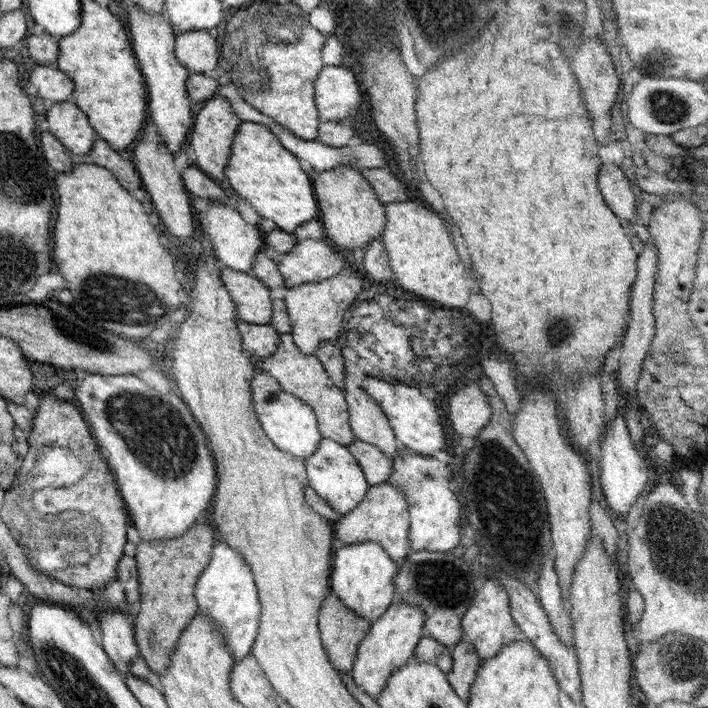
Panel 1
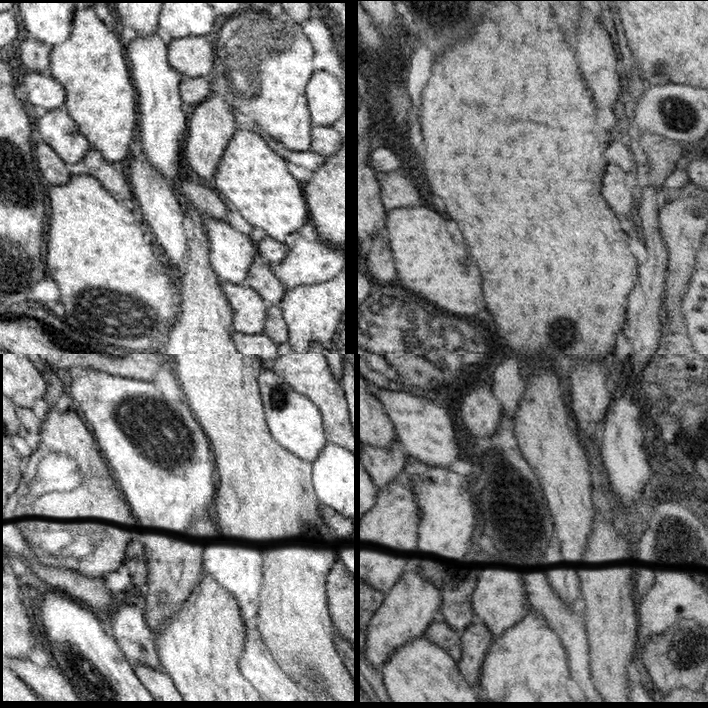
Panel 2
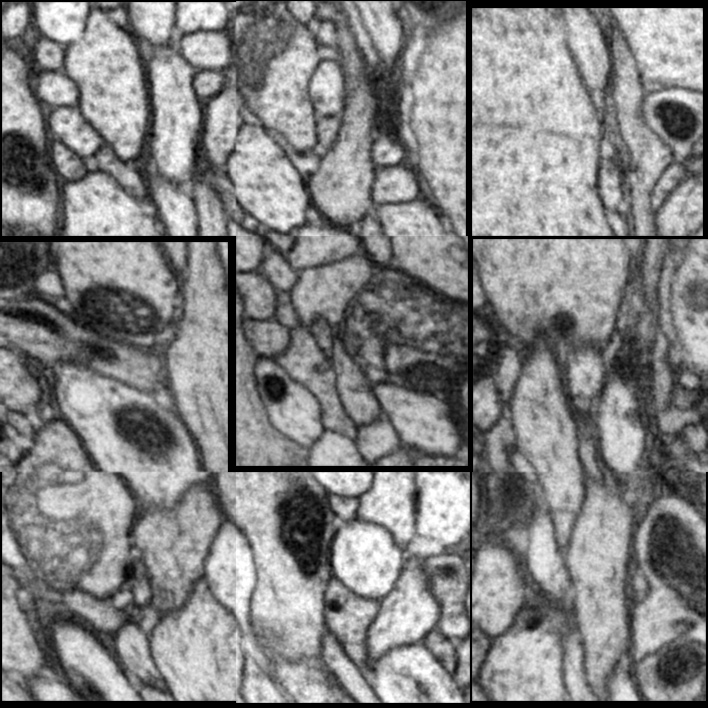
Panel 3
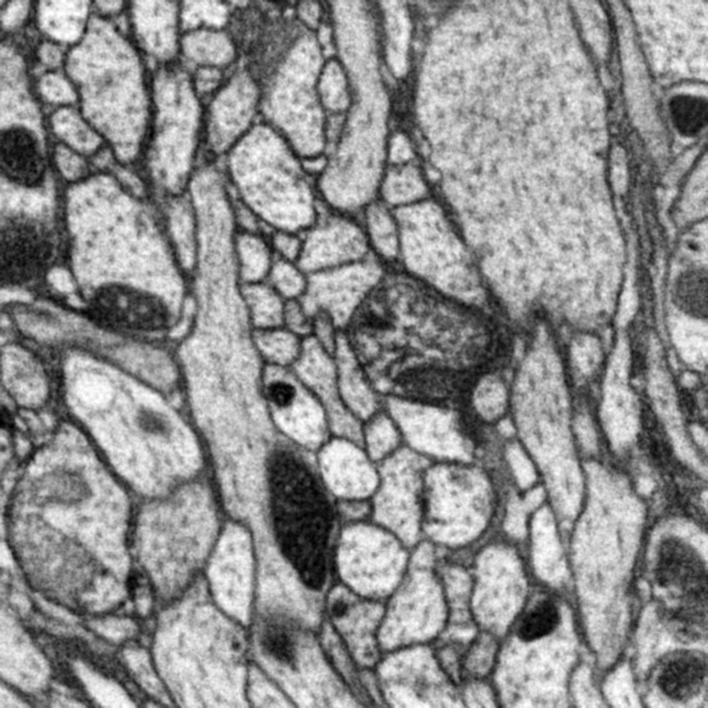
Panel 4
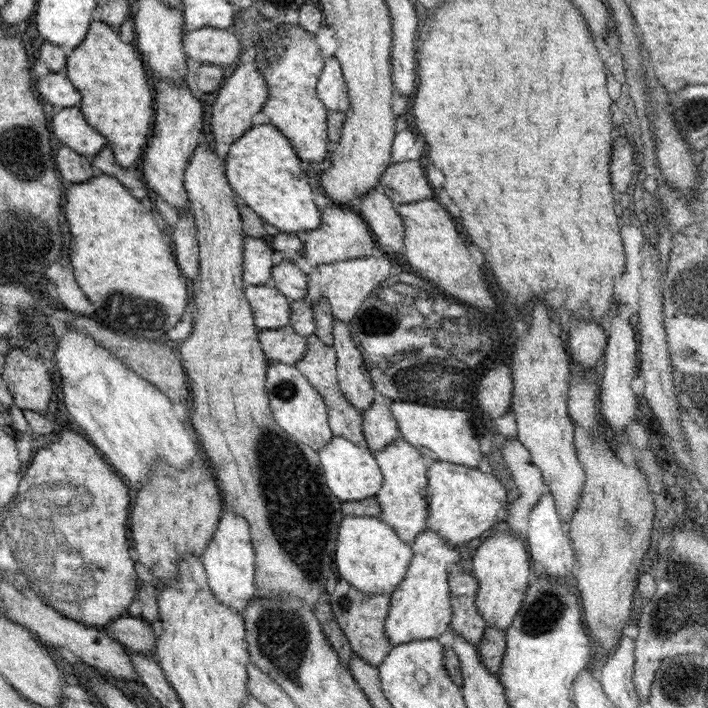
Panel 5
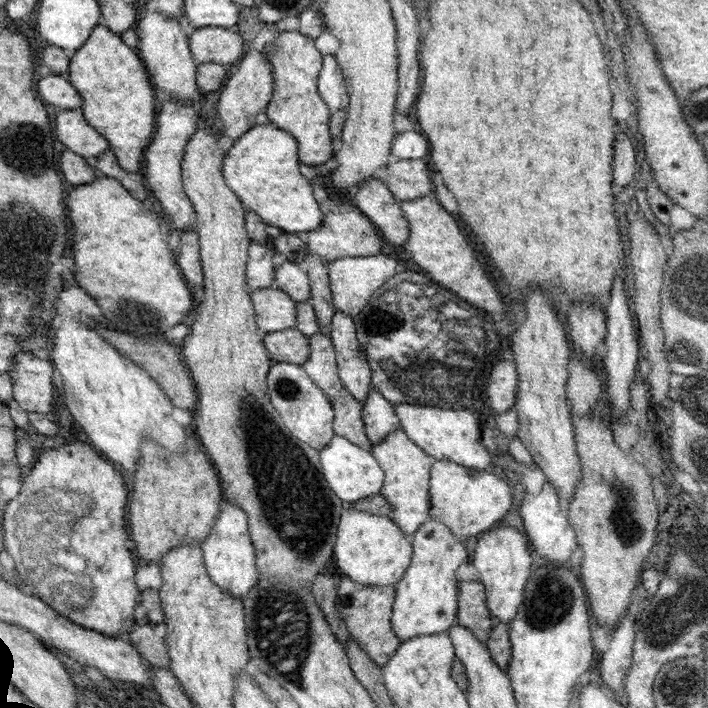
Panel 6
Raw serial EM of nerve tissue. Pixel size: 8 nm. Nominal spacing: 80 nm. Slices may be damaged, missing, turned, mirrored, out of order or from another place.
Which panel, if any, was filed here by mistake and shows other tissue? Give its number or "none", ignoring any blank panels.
none

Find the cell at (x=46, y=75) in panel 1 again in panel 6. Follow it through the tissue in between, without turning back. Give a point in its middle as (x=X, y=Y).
(x=54, y=90)

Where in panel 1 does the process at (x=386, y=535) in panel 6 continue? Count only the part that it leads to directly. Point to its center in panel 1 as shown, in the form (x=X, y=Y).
(x=362, y=575)

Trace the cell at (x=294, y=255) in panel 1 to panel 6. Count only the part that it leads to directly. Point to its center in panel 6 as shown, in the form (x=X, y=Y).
(x=346, y=232)

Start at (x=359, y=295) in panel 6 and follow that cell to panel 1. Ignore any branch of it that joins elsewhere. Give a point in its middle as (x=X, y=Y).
(x=316, y=311)

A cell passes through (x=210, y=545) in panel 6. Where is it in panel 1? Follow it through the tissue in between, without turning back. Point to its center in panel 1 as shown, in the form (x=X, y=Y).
(x=226, y=591)

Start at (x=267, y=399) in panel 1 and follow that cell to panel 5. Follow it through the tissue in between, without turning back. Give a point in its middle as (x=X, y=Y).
(x=297, y=406)

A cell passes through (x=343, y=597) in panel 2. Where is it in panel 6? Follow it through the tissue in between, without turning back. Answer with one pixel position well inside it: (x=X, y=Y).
(x=367, y=611)

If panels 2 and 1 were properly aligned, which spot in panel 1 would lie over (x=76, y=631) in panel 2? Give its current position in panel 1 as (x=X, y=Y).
(x=73, y=649)

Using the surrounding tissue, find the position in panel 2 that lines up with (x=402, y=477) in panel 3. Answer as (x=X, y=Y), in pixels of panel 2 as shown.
(x=409, y=492)

